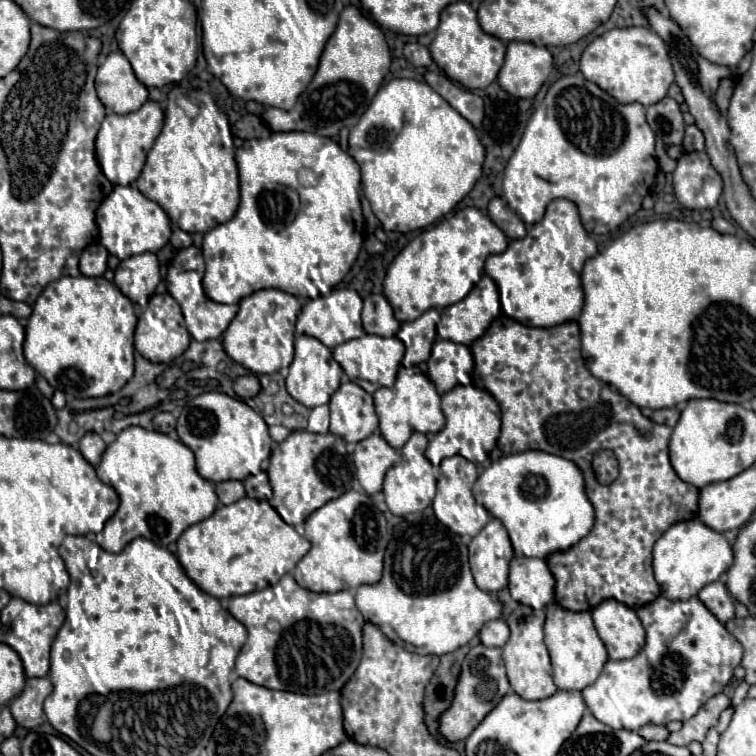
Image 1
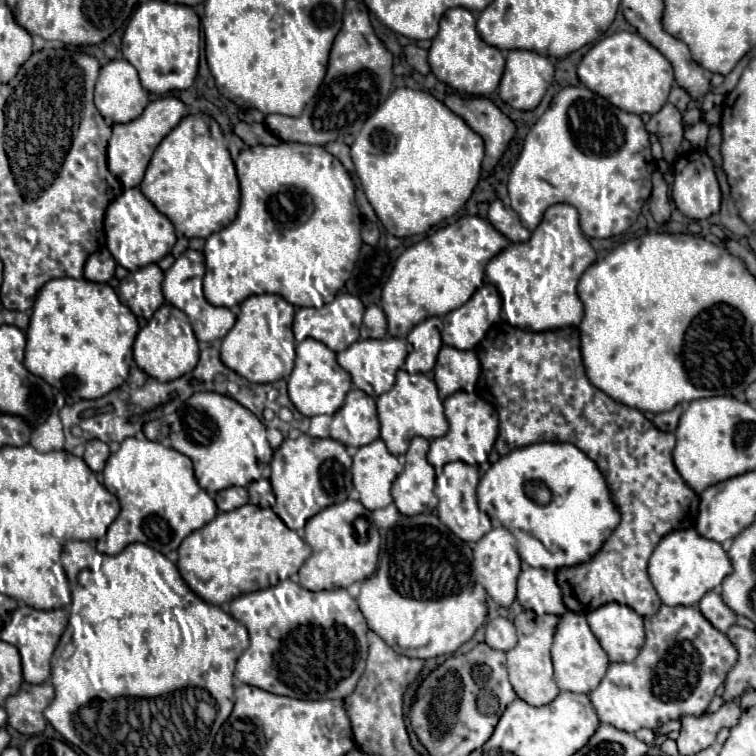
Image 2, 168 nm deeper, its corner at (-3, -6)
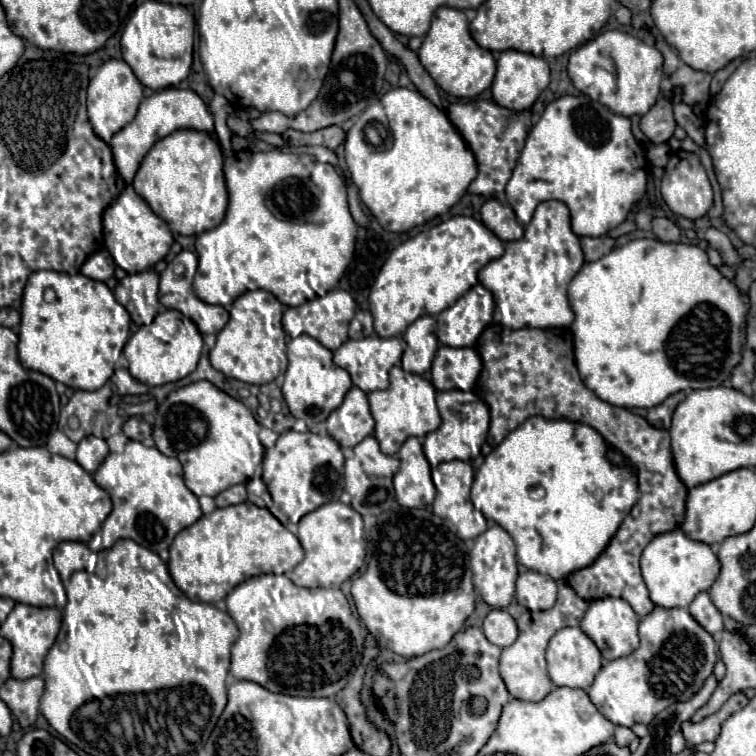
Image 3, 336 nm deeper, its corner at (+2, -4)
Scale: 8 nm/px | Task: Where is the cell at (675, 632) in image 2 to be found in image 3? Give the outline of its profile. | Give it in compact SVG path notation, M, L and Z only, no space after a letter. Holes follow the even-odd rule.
M655 608L651 614L647 614L639 622L639 638L641 644L635 652L629 656L611 660L603 664L599 674L595 676L589 698L595 704L595 708L613 724L617 726L633 726L633 724L649 724L659 712L663 712L667 706L675 702L687 702L693 694L697 694L703 686L703 682L713 674L713 666L719 660L717 644L713 636L701 628L701 624L685 610L685 608Z

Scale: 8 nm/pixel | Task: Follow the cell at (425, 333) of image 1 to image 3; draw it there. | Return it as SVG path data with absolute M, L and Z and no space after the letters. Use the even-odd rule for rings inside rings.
M421 316L403 334L407 350L403 352L403 370L413 374L423 374L431 368L431 360L439 346L435 336L435 318Z

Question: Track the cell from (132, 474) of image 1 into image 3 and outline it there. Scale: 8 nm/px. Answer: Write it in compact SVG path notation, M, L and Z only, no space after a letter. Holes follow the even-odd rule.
M129 440L123 454L109 454L93 478L113 500L113 512L88 543L94 552L111 548L121 538L135 540L153 552L167 550L173 538L203 514L197 496L185 486L179 460L161 454L157 448L147 448L137 440Z

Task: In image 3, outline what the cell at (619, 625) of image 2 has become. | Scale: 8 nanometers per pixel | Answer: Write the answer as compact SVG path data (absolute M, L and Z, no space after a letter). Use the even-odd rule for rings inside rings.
M603 598L603 600L591 602L589 610L581 620L581 630L597 644L605 660L623 658L639 646L637 626L639 626L639 616L633 612L633 608L625 600L619 600L619 598Z

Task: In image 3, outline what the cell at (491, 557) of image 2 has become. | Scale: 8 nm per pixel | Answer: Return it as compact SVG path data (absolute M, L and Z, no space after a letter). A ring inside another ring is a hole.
M497 524L489 526L487 532L483 532L471 552L469 552L469 562L473 570L473 584L475 590L481 594L481 598L491 606L491 608L507 608L513 594L515 594L515 580L517 580L517 560L515 560L515 544L511 536Z

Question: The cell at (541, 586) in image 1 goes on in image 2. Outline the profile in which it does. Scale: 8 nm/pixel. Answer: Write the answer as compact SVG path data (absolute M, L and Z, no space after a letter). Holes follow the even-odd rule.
M524 568L522 574L518 576L518 602L526 608L526 610L534 610L536 614L564 614L566 606L562 602L562 594L560 594L560 586L556 584L556 574L552 570L544 570L544 568Z

